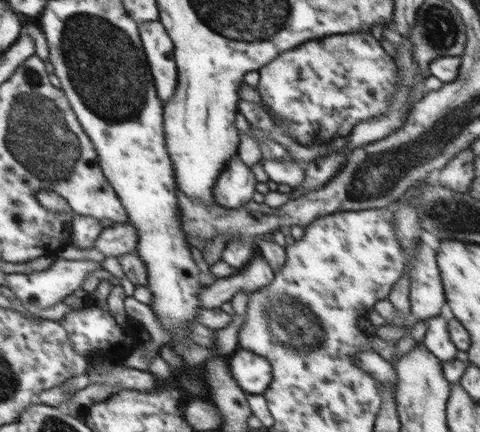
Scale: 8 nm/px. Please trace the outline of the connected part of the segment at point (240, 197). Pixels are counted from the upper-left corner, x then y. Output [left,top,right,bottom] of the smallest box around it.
[213,155,256,209]

